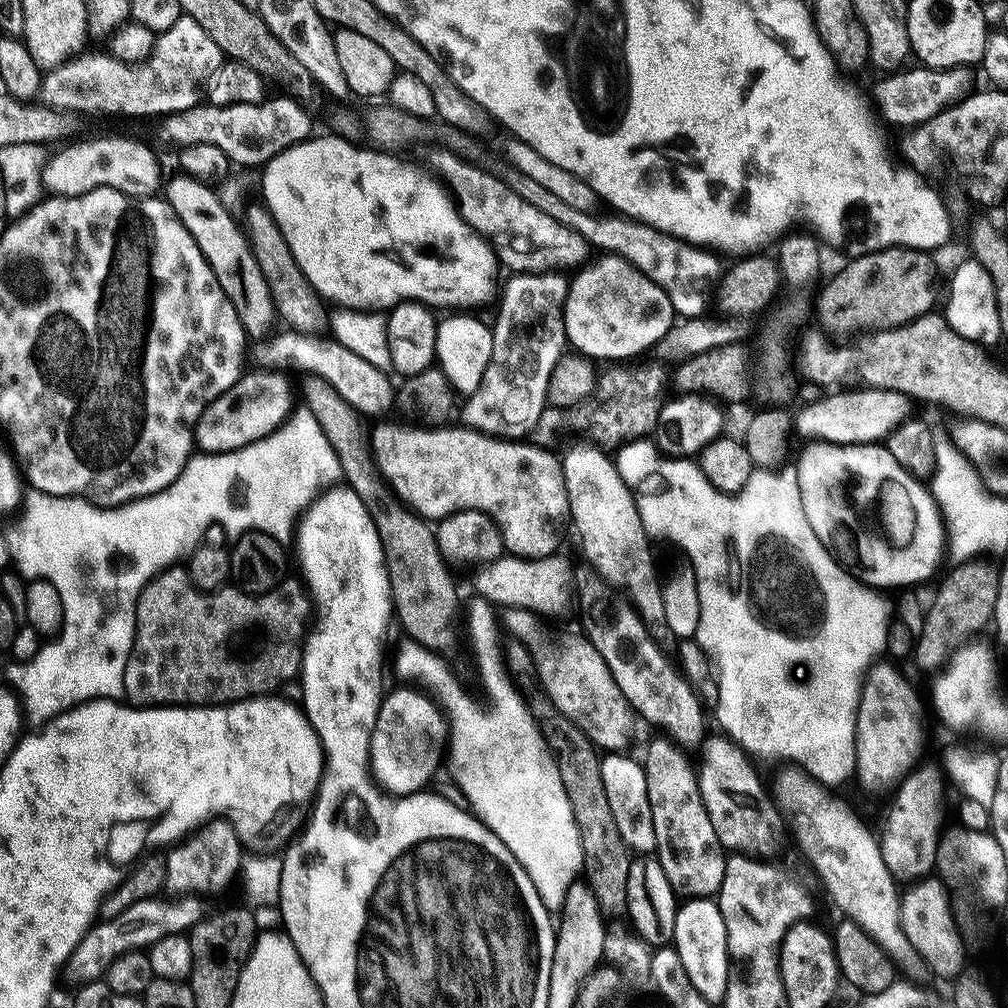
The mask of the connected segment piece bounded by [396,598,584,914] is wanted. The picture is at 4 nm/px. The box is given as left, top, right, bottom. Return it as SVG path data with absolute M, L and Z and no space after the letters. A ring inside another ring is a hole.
M472 598L469 604L467 601L466 612L467 608L468 640L476 655L476 672L488 698L488 708L468 696L440 657L443 655L416 640L401 639L396 648L396 672L404 679L401 681L415 682L427 689L446 713L446 728L450 736L452 732L456 780L461 794L468 799L467 807L495 836L502 838L506 850L514 854L530 882L534 882L542 906L548 913L556 914L564 907L566 890L577 883L584 867L580 830L574 822L556 759L549 752L521 689L506 671L502 648L496 645L498 620L492 617L493 605Z

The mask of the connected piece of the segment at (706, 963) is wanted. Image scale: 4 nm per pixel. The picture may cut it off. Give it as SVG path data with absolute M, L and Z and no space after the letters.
M688 898L677 907L674 922L674 938L671 947L675 948L682 960L683 969L690 978L691 985L713 1006L719 1005L726 994L728 981L728 947L726 946L726 922L722 922L722 910L719 903L712 898Z

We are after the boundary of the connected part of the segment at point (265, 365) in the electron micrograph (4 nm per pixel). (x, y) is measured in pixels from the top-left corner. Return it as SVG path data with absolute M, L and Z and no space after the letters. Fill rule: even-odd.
M291 330L277 331L269 335L263 342L256 342L250 348L250 360L260 370L284 370L287 364L292 368L305 368L308 374L320 376L334 390L338 390L340 397L361 414L367 412L384 412L394 404L394 384L388 381L389 373L383 368L370 366L364 358L358 358L346 346L342 346L334 338L328 340L321 335L308 336L305 332ZM277 335L277 336L276 336Z

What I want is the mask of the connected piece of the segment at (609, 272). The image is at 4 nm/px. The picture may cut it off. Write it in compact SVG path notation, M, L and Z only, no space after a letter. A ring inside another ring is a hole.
M604 254L601 260L593 259L585 263L571 277L568 293L564 298L564 338L569 345L572 344L577 353L587 357L593 362L628 362L633 358L640 358L644 351L655 349L656 343L671 330L677 319L674 306L670 306L670 298L646 274L642 274L630 262L621 256Z

